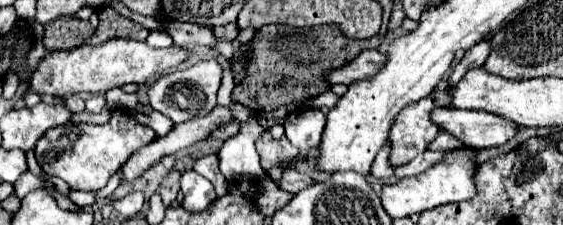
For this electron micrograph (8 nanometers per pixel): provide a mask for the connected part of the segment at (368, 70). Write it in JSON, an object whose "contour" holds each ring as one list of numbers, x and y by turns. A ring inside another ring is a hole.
{"contour":[[367,49,355,61,351,61,351,65,347,65,347,69,341,69,339,73,331,73,329,81,331,81,331,85,335,85,335,83,351,85,355,81,369,79,375,73,379,73,379,69,383,67,385,61,387,61,387,57,383,53,379,53,377,49]]}

